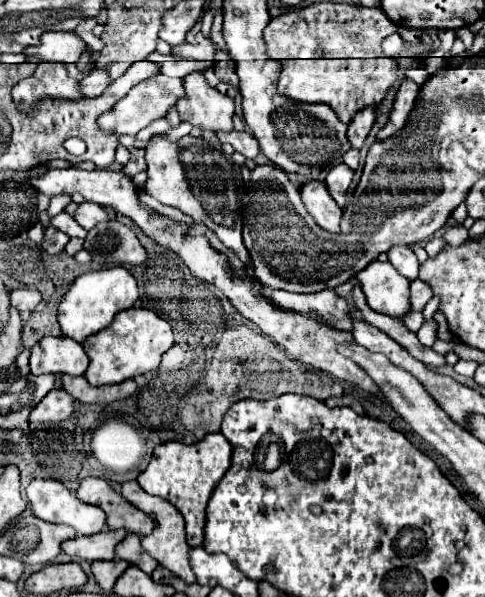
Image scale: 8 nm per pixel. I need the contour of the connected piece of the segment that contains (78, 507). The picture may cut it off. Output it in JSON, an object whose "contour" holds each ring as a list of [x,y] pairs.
{"contour":[[[33,480],[27,486],[25,492],[27,492],[27,498],[31,502],[33,514],[37,518],[45,520],[45,522],[73,526],[79,536],[91,536],[95,532],[105,530],[105,514],[103,514],[103,510],[99,510],[99,506],[91,506],[91,504],[85,504],[85,502],[79,502],[79,498],[57,480]]]}

